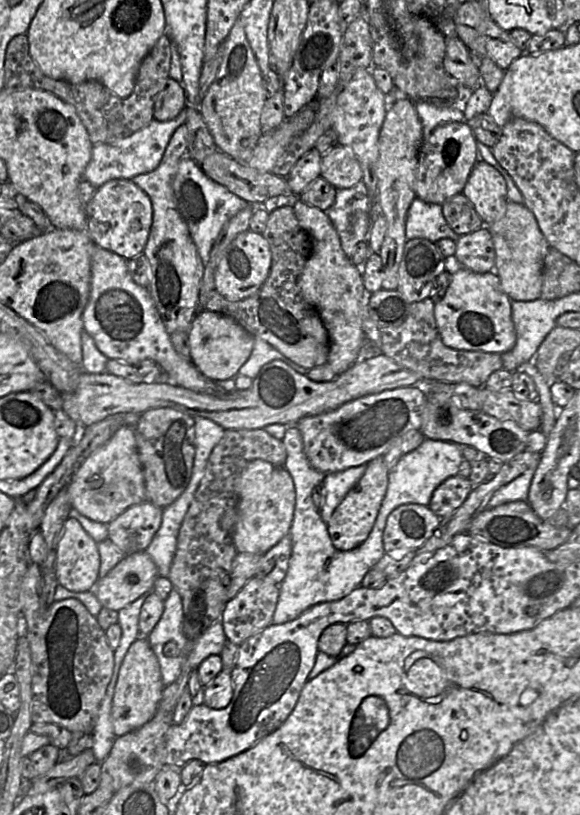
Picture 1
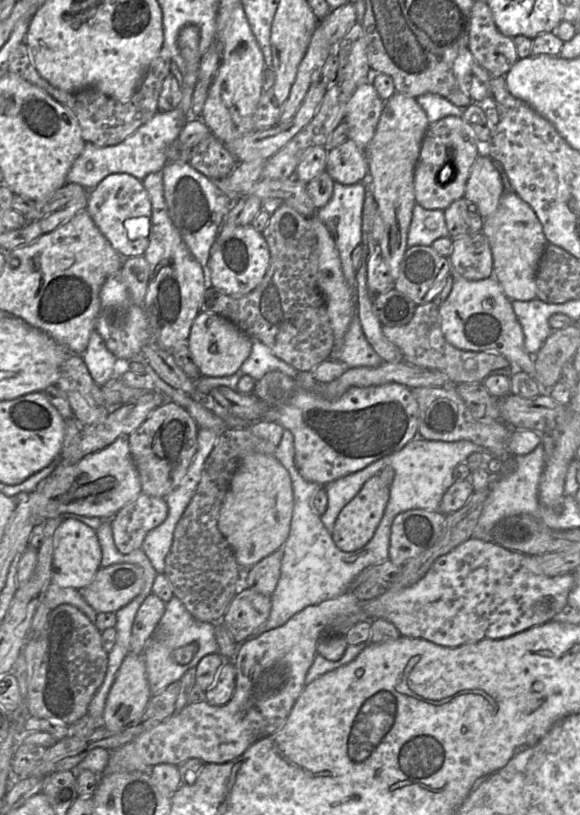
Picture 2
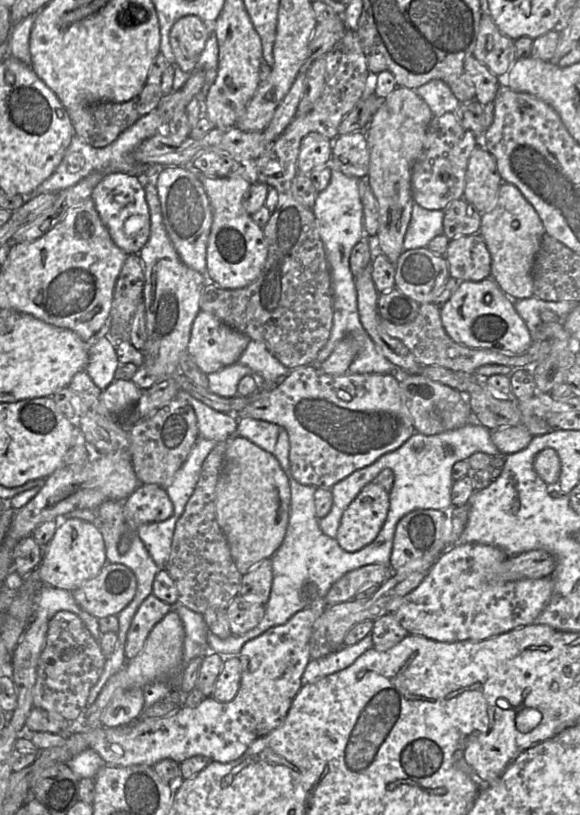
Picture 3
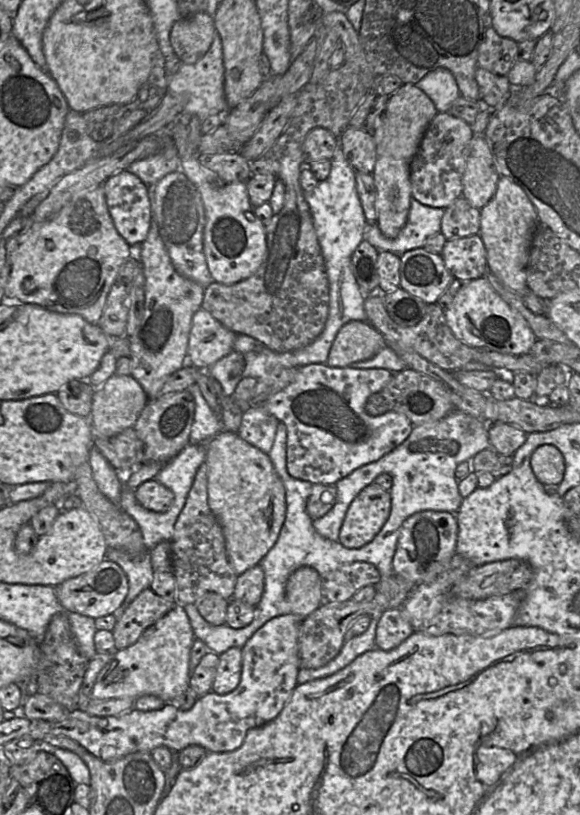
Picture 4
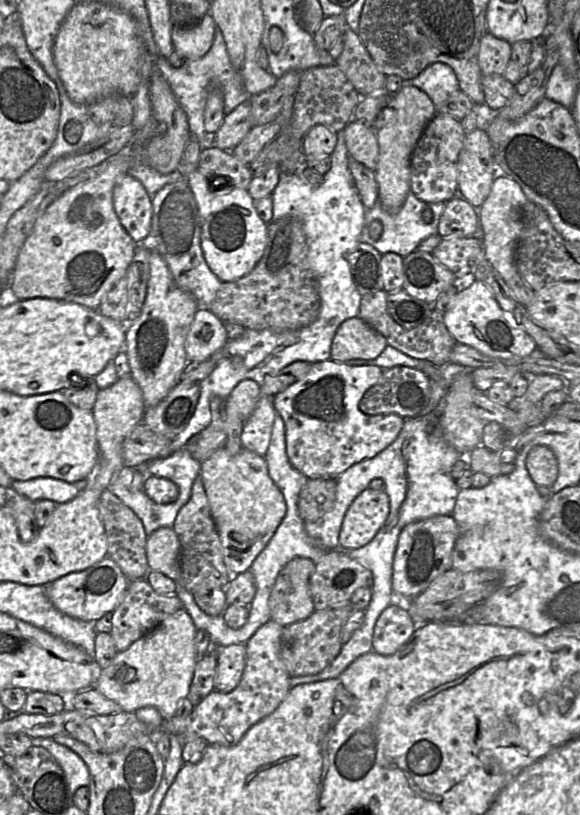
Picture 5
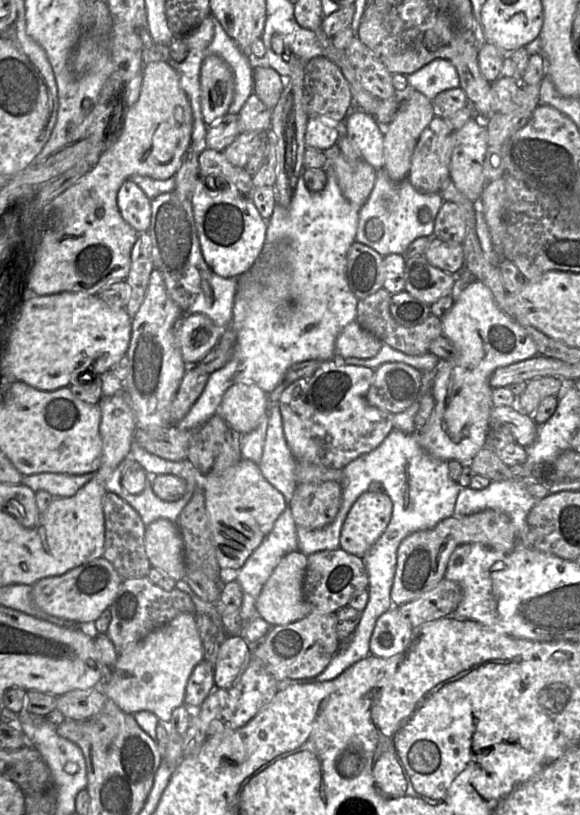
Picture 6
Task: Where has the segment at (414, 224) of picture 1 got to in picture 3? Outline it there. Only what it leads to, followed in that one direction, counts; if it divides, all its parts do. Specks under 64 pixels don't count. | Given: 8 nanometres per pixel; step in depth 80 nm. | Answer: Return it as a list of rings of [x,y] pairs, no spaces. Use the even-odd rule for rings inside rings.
[[[414,202],[403,251],[426,247],[434,237],[443,234],[443,216],[443,210],[427,210]]]

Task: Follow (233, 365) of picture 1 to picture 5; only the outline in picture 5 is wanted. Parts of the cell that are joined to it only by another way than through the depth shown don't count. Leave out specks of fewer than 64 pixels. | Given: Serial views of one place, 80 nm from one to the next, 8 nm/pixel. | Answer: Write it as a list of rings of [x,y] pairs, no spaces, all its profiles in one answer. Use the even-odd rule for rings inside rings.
[[[198,308],[185,340],[185,351],[189,362],[209,359],[228,342],[224,322],[209,309]]]

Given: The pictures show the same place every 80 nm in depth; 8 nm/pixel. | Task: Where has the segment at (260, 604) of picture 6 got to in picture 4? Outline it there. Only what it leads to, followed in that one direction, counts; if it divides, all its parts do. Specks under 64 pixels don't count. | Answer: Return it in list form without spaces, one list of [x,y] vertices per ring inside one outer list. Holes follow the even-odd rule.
[[[308,566],[295,570],[286,582],[285,596],[290,614],[311,615],[321,605],[321,576]]]

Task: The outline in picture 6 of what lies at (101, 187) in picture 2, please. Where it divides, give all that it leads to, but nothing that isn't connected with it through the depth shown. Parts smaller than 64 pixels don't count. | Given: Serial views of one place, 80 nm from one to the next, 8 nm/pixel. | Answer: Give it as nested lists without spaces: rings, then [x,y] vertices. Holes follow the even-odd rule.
[[[126,179],[119,187],[116,199],[122,218],[138,233],[147,231],[151,220],[151,200],[142,189]]]

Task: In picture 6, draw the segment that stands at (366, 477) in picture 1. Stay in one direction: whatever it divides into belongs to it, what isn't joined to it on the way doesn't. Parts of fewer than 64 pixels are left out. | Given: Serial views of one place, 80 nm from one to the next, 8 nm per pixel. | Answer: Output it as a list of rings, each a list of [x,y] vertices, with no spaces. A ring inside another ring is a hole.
[[[367,491],[351,507],[340,535],[340,549],[362,558],[386,530],[393,511],[391,498],[385,493]]]

